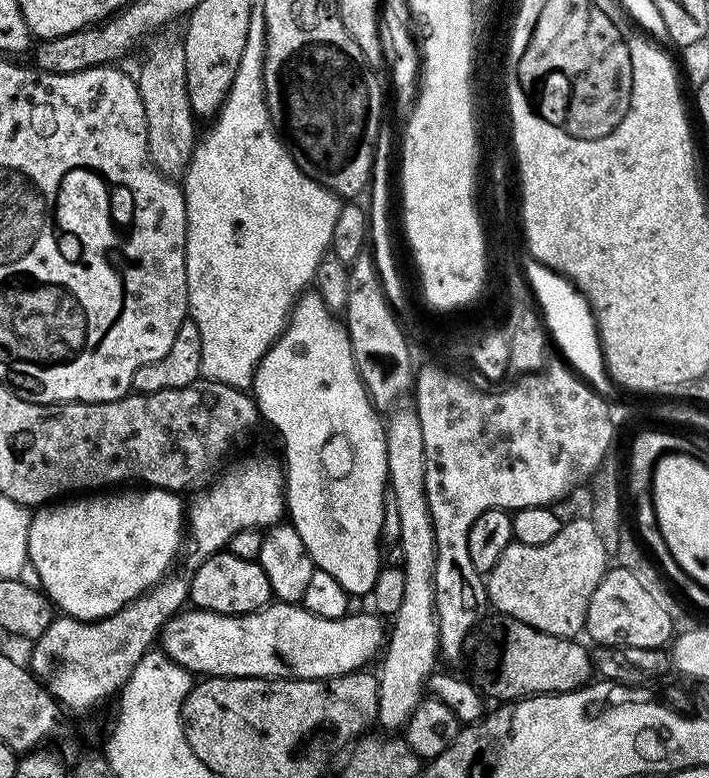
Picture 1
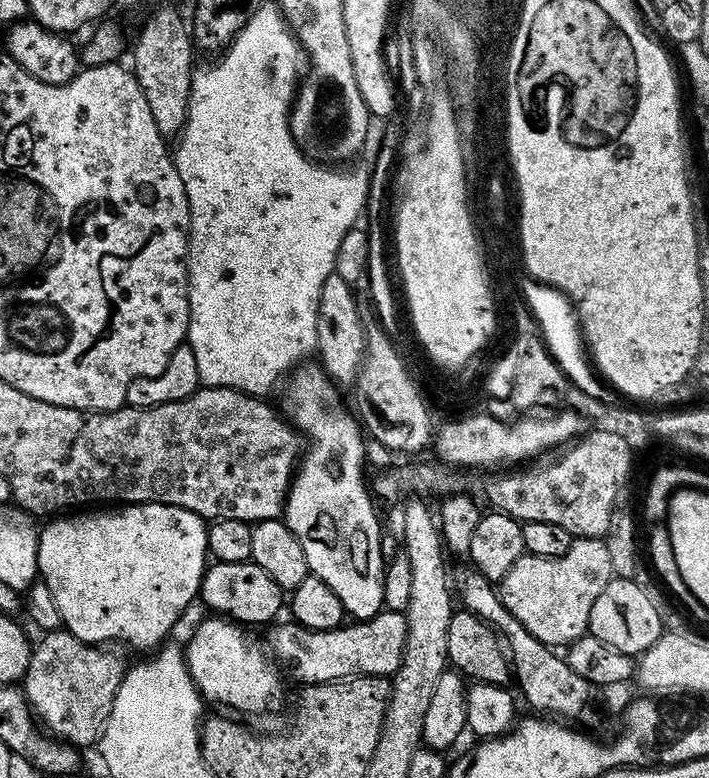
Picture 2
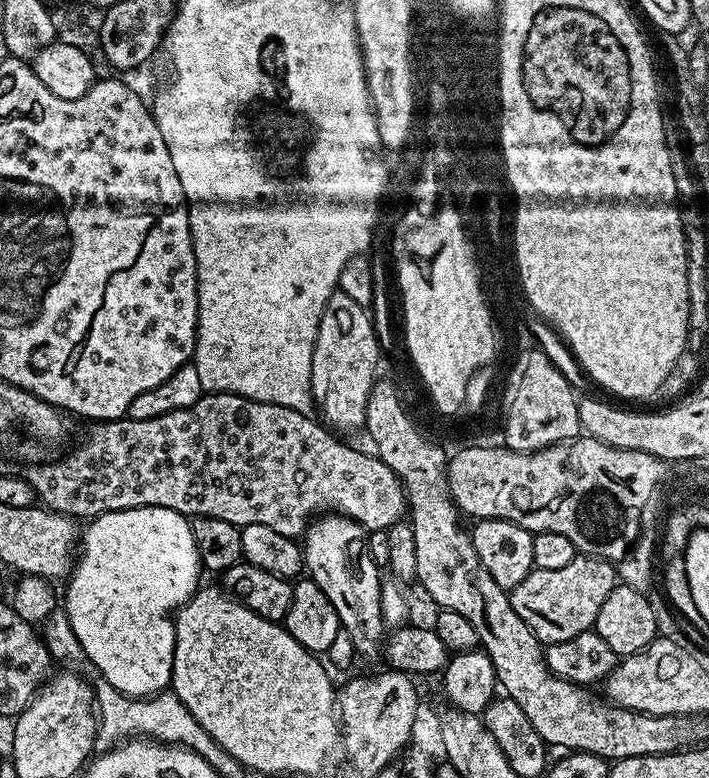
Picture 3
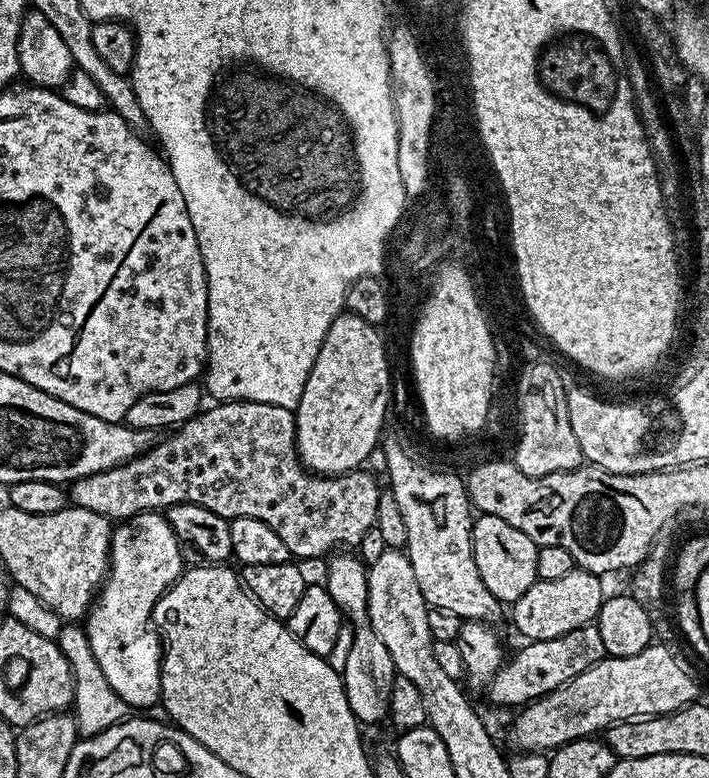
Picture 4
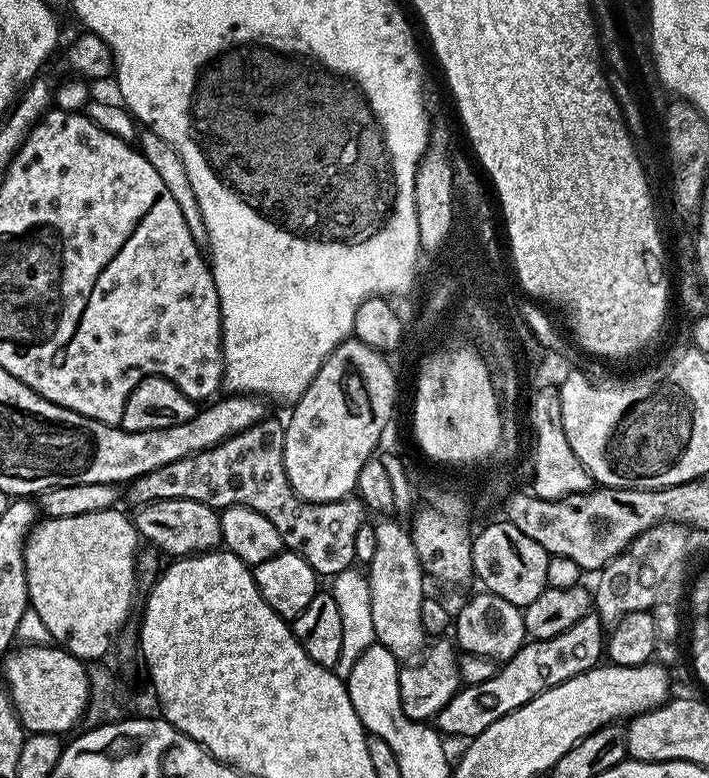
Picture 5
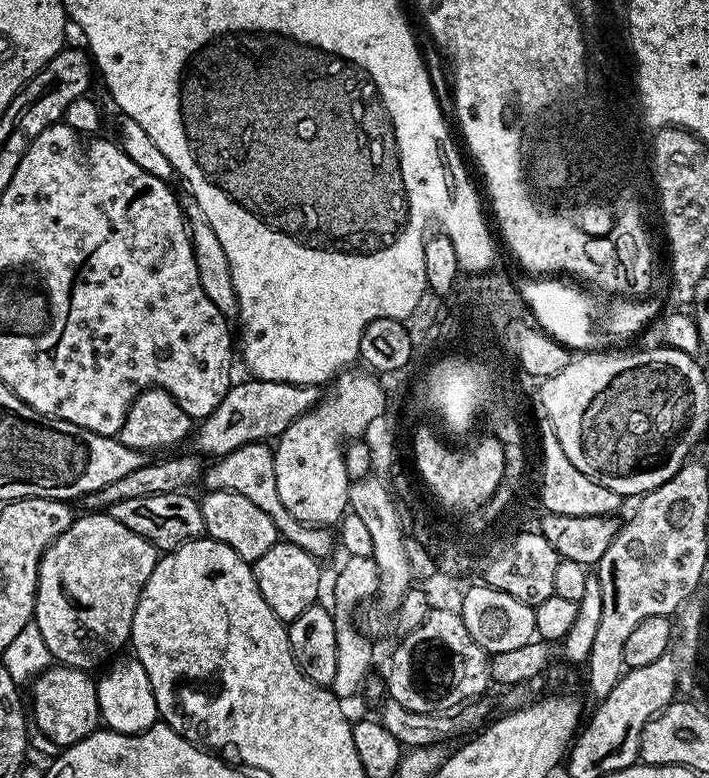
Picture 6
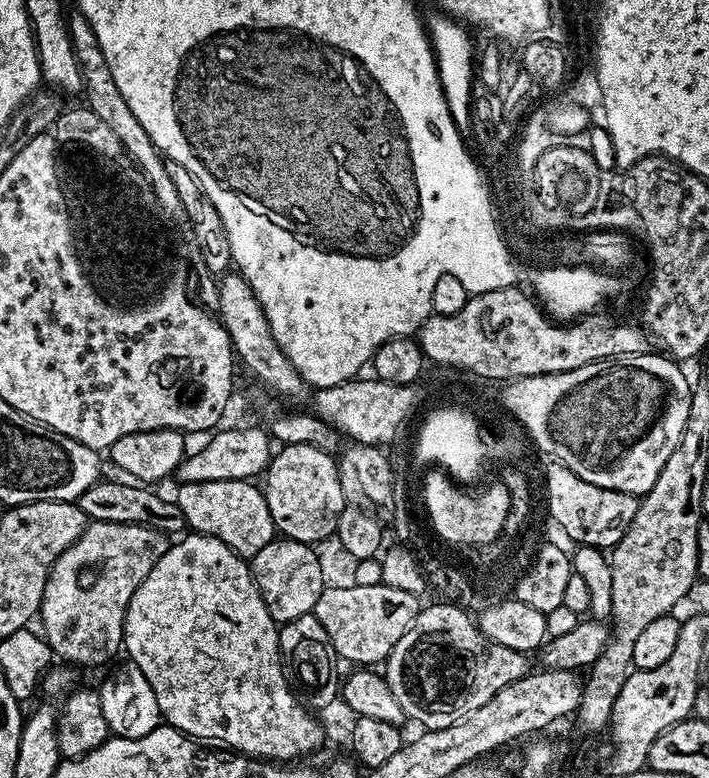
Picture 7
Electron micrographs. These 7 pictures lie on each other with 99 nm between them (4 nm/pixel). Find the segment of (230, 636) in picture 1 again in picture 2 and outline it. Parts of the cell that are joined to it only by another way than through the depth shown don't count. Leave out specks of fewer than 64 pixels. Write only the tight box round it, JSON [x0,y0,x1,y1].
[266,610,408,686]

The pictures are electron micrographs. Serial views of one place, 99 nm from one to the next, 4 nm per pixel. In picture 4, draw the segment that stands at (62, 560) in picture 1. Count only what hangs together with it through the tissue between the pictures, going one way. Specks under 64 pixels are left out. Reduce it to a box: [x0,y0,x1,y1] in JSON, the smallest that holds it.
[86,511,186,709]

